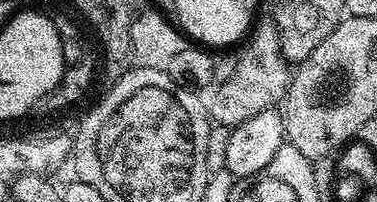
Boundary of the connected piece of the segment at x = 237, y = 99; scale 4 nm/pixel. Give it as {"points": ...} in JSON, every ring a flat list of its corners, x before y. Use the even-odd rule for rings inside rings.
{"points":[[271,19,260,21,252,26,244,42,245,50,240,50,235,75,216,86,217,94,213,97,213,106,210,104,207,112,218,125,233,128,251,119,251,115,259,115,259,111,280,106,289,91,291,65,285,60,281,50,281,36,277,24]]}

